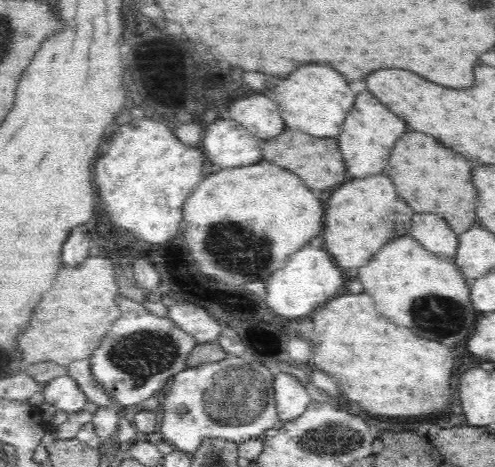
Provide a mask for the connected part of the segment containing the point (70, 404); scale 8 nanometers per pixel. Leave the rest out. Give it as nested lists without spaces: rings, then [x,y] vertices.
[[[70,376],[53,379],[43,386],[43,393],[46,403],[67,414],[80,412],[87,407],[88,398]]]

